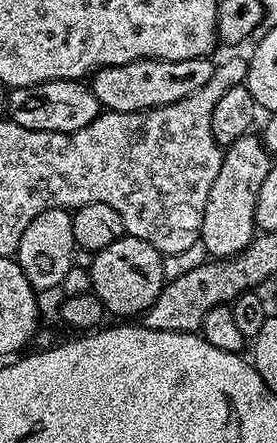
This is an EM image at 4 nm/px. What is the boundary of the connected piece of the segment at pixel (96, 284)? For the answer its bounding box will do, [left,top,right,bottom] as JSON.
[90,234,165,318]

